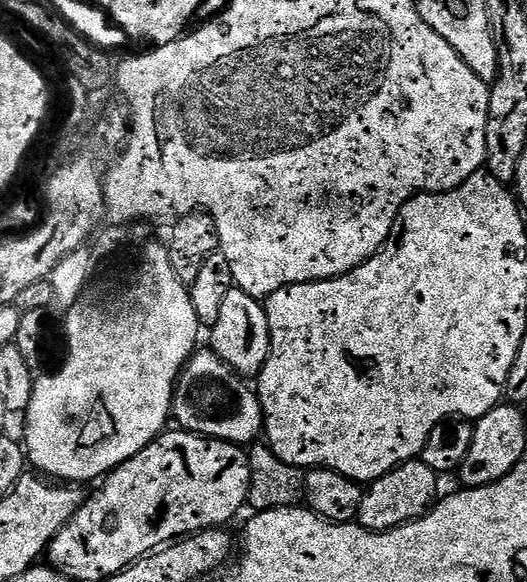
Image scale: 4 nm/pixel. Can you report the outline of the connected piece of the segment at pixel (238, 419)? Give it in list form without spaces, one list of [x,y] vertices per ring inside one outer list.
[[[212,350],[194,352],[173,387],[171,416],[175,424],[177,420],[176,427],[196,432],[199,436],[208,436],[210,440],[252,445],[262,435],[263,417],[256,391],[245,384],[248,384],[246,377],[231,371]]]

